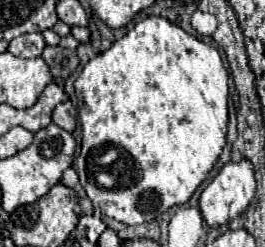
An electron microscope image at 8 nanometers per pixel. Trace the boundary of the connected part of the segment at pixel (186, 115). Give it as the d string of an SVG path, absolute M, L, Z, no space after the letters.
M145 17L139 23L133 25L131 31L127 31L121 39L117 39L111 49L99 53L97 57L93 57L91 61L85 63L83 71L79 73L77 81L75 81L75 93L77 93L77 111L78 122L81 127L81 153L79 159L75 161L81 185L87 193L87 197L91 199L93 207L99 209L101 213L105 213L107 217L113 217L121 223L127 225L139 225L145 221L151 221L155 217L159 217L161 213L165 213L167 209L171 209L177 203L187 203L189 197L195 193L195 189L201 185L201 181L207 177L207 173L213 169L223 145L225 145L225 135L228 128L228 71L223 67L221 55L213 45L207 45L203 41L199 41L197 37L185 33L179 25L171 23L165 17Z

